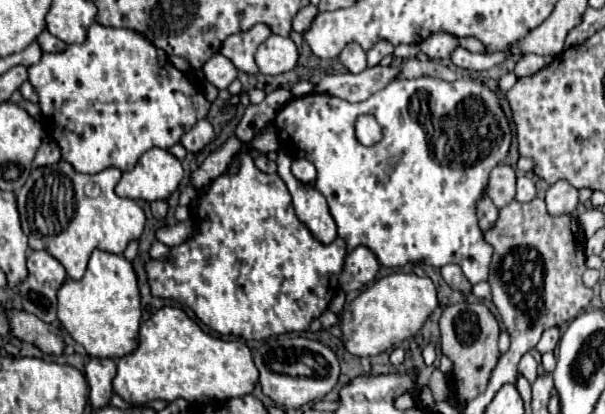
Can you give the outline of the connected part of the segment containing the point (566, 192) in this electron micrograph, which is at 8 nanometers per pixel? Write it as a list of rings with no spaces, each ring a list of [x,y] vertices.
[[[556,181],[546,193],[546,207],[550,215],[572,213],[578,205],[578,189],[574,189],[568,181]]]

